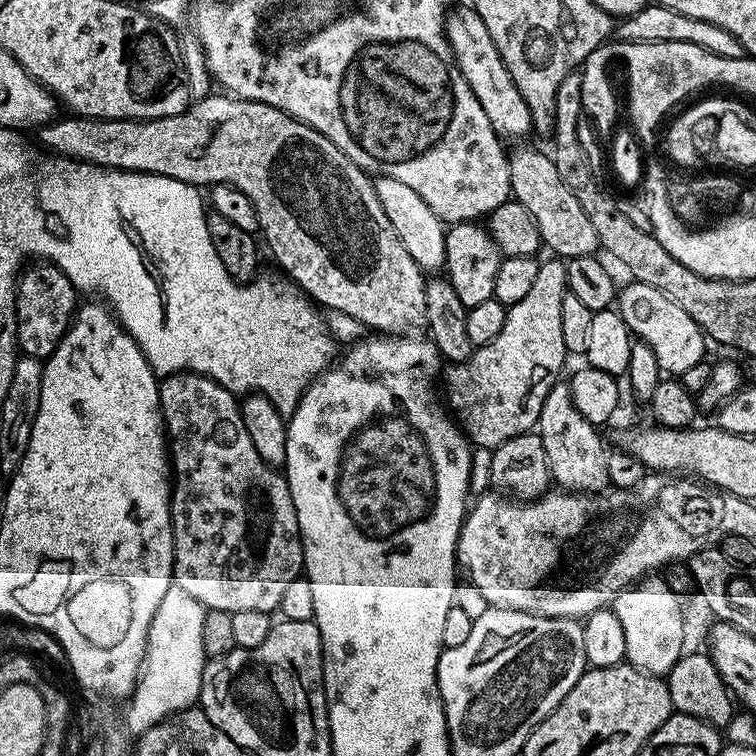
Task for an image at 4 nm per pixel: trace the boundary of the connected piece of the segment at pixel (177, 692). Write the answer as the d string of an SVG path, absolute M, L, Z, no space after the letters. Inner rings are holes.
M175 586L166 590L166 598L162 598L162 606L154 614L148 631L148 645L144 651L144 663L142 671L136 681L136 689L132 691L130 700L134 704L132 708L133 729L138 733L145 728L162 722L167 716L180 712L183 708L191 708L199 701L200 687L202 686L202 674L206 657L202 646L202 622L205 614L204 605L198 603L186 590Z

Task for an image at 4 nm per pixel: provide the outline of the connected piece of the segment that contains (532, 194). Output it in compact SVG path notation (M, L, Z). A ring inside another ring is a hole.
M524 146L513 147L516 149L511 149L508 158L512 196L530 210L530 218L534 218L538 226L543 247L560 258L593 255L600 248L598 234L594 234L594 226L590 218L586 218L586 210L582 210L578 198L566 190L566 182L558 175L558 166L554 166L551 155L536 148L520 147Z

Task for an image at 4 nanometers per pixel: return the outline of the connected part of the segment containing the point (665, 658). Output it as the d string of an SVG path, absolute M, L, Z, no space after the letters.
M645 578L616 595L610 608L622 626L622 652L632 667L664 678L680 661L680 657L685 655L684 612L680 609L680 600L681 597L672 592L664 578Z

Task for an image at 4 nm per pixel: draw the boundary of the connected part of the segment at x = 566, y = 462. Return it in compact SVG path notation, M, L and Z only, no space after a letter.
M557 382L542 402L538 431L546 450L548 470L553 481L569 492L598 492L609 487L608 452L599 436L597 425L586 422L572 401L572 390L567 383Z

